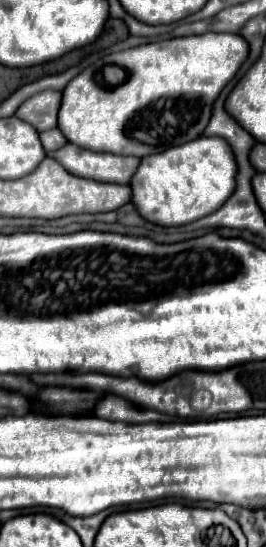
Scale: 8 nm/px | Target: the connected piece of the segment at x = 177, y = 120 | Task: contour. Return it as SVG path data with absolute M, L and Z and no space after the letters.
M205 32L107 54L63 90L59 130L77 146L125 156L149 156L195 140L209 124L213 100L249 56L241 34Z

